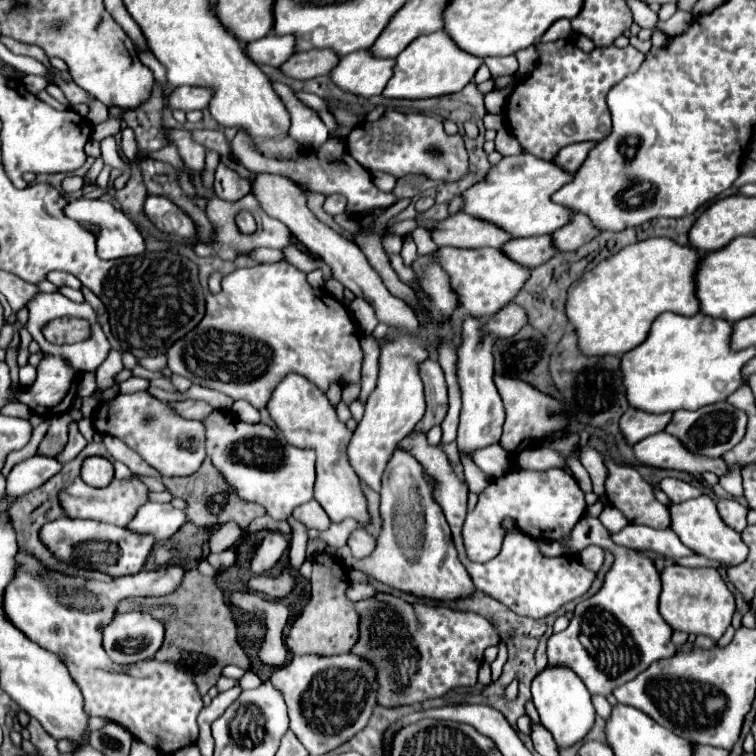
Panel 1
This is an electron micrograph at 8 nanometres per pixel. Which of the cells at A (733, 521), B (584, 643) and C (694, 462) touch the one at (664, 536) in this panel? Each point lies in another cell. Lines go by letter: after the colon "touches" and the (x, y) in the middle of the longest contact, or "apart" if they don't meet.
A: apart
B: touches (622, 545)
C: apart

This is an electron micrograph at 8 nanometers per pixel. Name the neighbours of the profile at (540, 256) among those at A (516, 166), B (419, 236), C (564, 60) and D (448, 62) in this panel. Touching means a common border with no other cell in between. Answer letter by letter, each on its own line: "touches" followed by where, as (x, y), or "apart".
A: touches (532, 236)
B: apart
C: apart
D: apart

